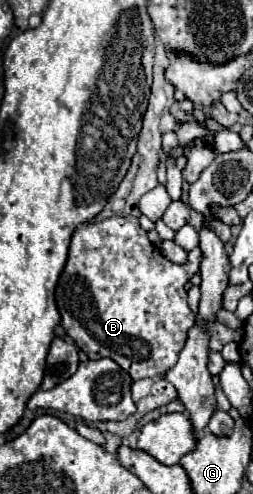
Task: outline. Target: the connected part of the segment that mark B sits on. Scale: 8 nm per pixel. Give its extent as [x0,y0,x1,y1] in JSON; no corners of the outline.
[56,215,198,381]

